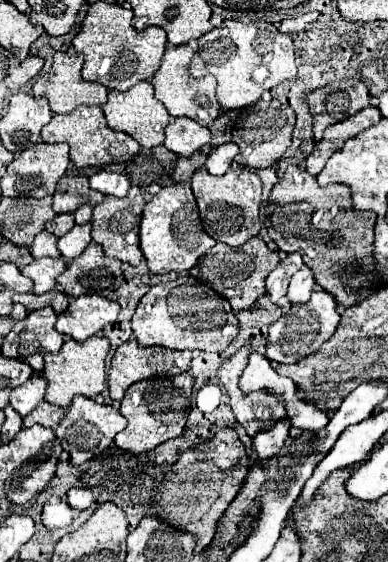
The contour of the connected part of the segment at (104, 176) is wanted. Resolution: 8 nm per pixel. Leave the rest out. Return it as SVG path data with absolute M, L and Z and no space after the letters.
M100 170L94 176L90 176L90 188L98 190L102 194L112 194L116 198L124 198L130 190L130 182L124 174Z

